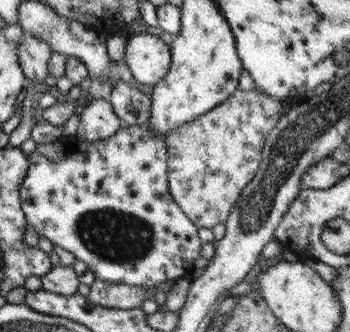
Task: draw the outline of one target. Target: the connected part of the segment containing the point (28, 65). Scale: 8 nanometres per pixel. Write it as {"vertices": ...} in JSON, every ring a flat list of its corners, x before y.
{"vertices":[[24,32,17,46,17,59,23,76,28,81,44,84,48,78,47,62,52,51,47,42]]}

